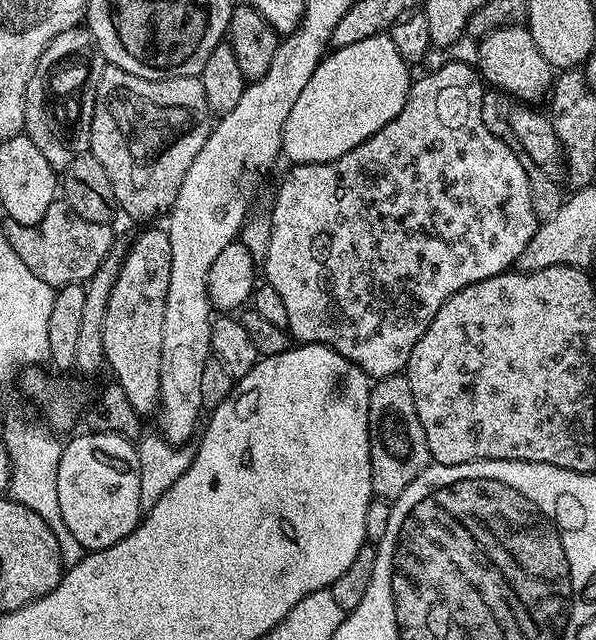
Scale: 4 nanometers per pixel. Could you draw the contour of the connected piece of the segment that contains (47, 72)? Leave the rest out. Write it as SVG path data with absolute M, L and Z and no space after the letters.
M76 27L53 38L29 79L23 100L25 135L57 171L67 169L77 155L90 150L95 92L104 64L91 30Z

